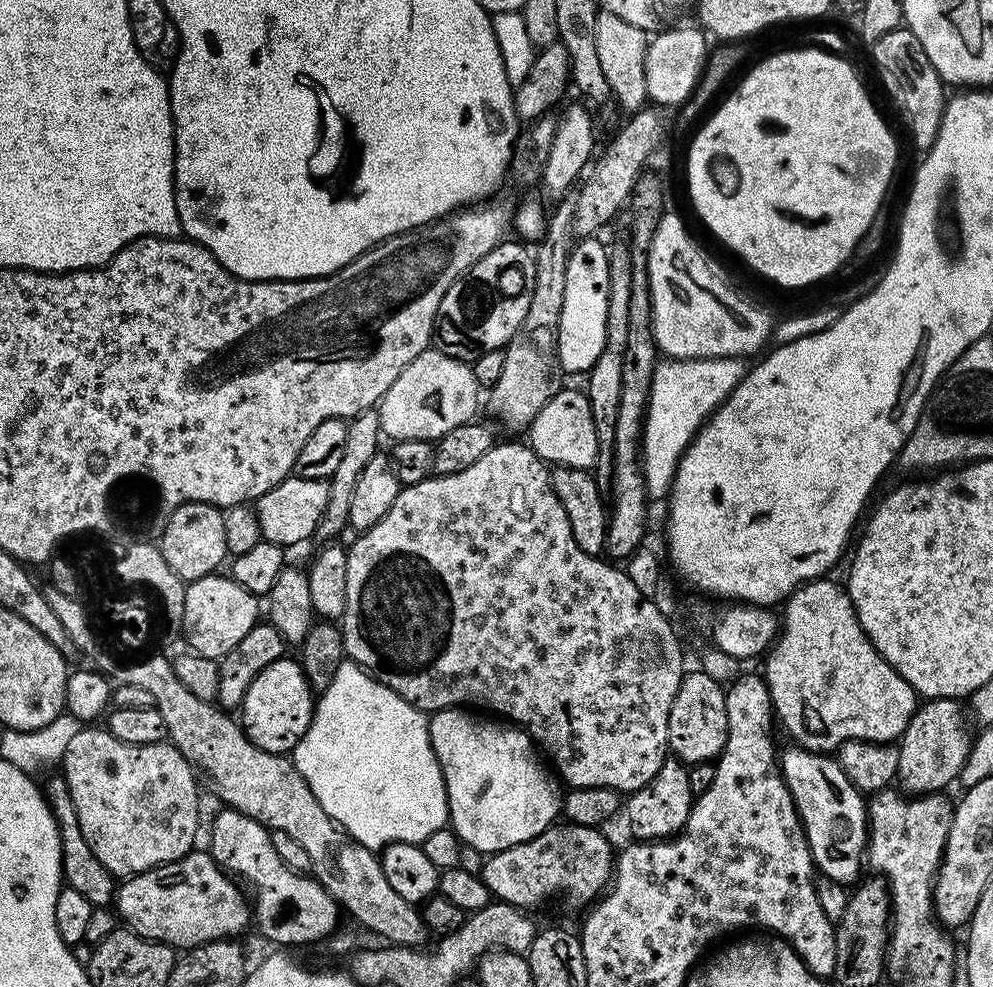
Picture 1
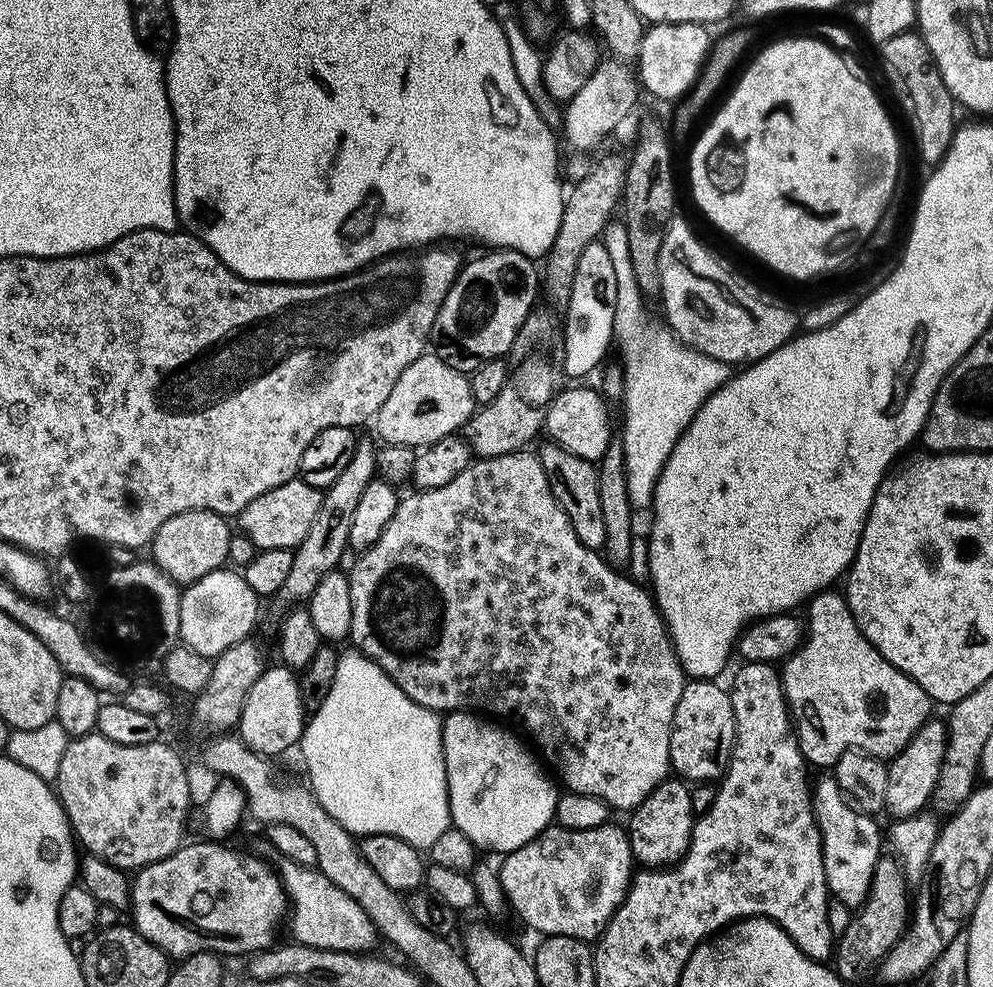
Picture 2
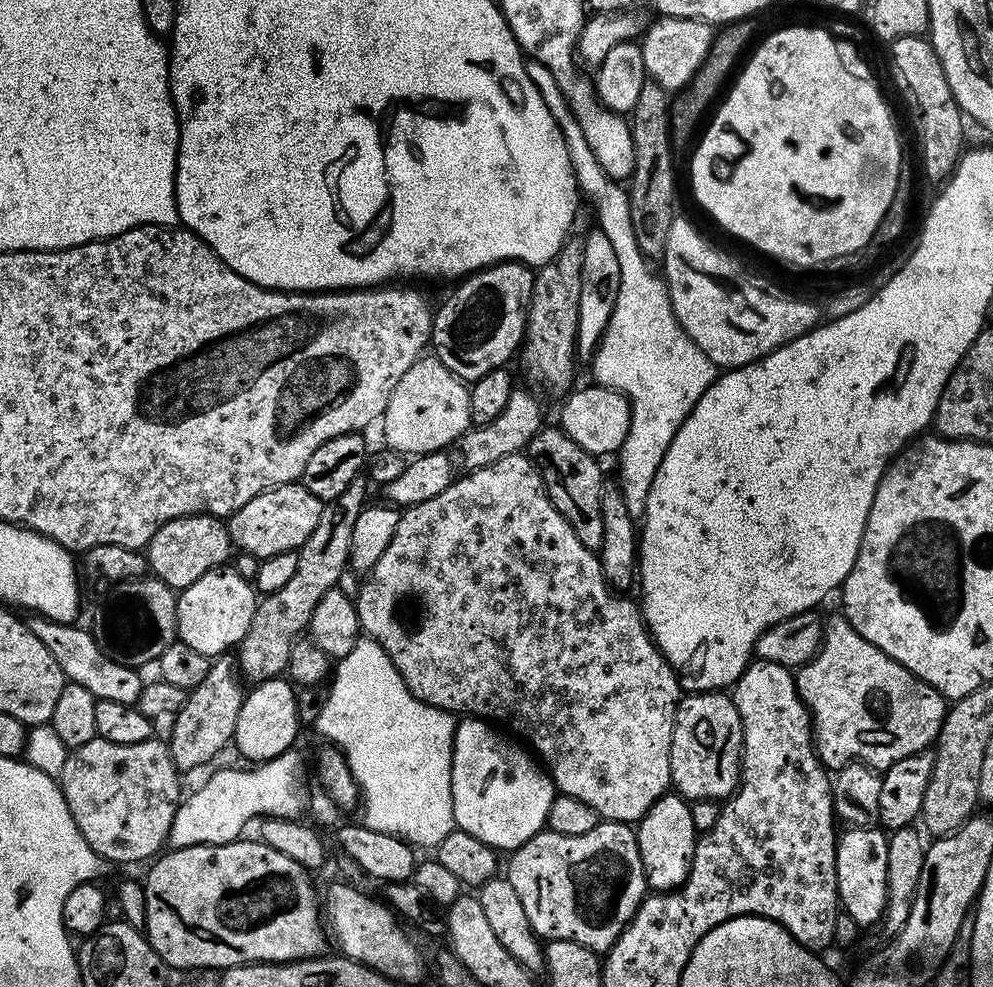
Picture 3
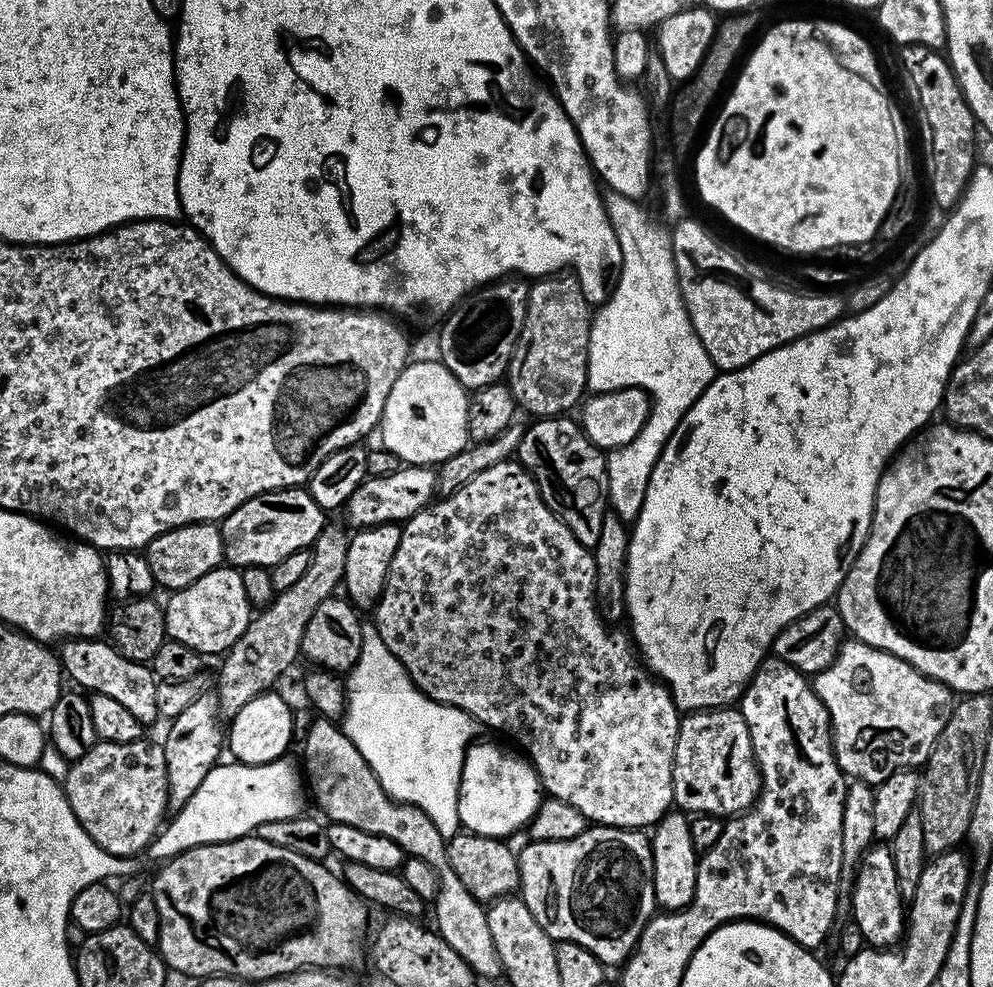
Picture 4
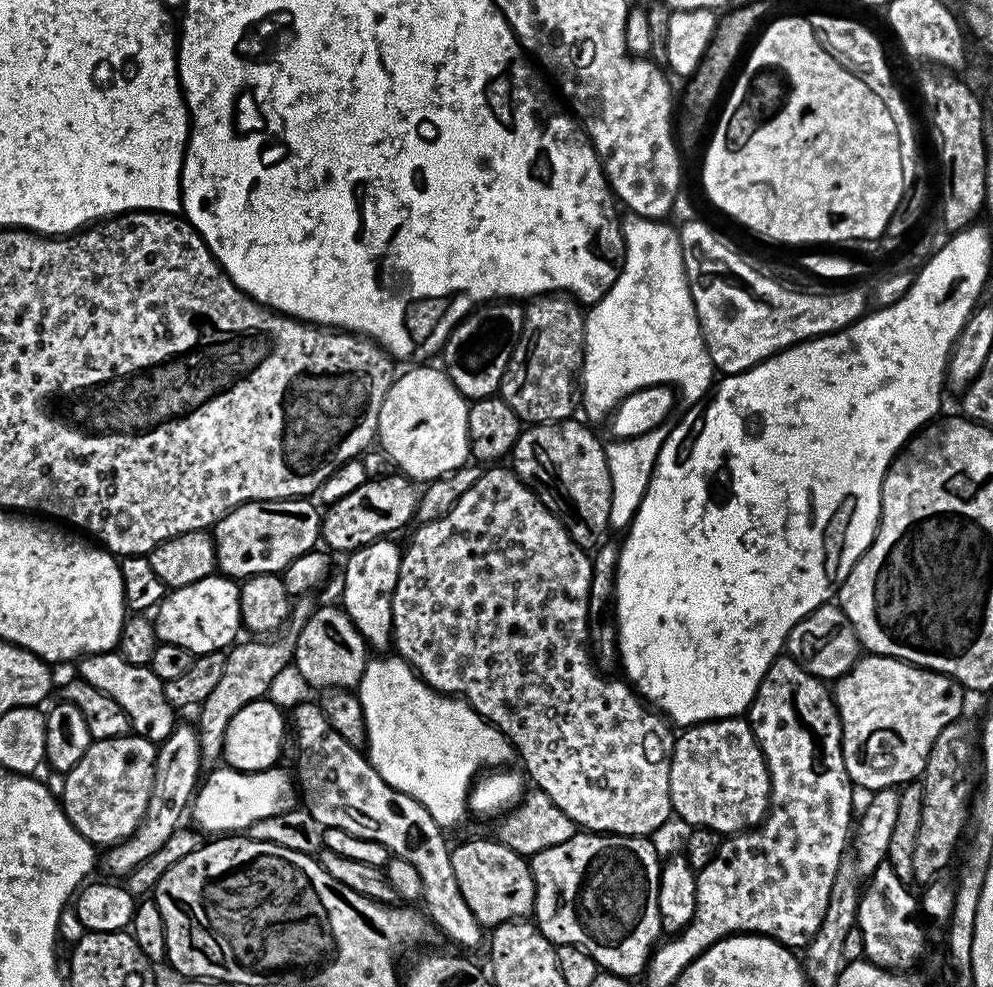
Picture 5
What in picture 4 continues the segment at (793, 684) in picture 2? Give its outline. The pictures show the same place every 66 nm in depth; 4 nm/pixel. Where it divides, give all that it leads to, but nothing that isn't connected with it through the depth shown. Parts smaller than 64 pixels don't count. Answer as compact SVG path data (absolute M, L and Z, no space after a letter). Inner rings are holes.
M859 642L845 643L835 662L826 670L815 673L814 687L818 698L826 706L828 721L832 723L832 748L836 751L838 766L852 778L859 777L856 775L860 772L860 752L873 752L876 756L884 751L893 752L904 766L911 765L908 764L911 760L927 761L928 753L937 747L946 722L954 714L952 689L923 676L914 666L894 654Z

